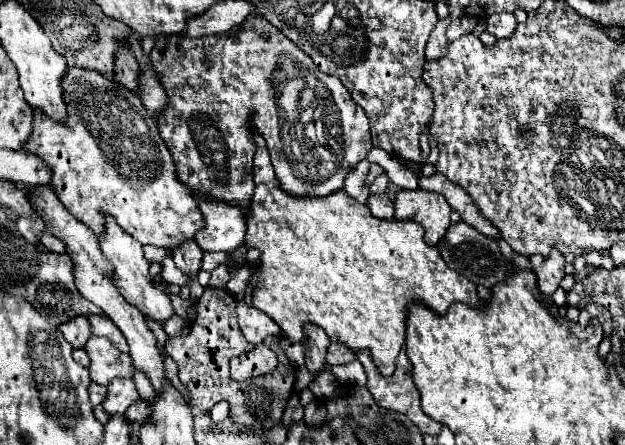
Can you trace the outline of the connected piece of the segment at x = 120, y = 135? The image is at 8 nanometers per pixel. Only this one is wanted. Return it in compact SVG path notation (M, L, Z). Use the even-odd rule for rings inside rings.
M69 67L63 77L63 93L69 109L69 121L65 125L53 125L35 113L31 139L25 143L25 151L39 155L53 171L51 187L59 201L83 221L95 235L105 231L105 215L111 215L123 231L127 231L141 245L155 245L163 249L177 249L179 245L193 241L195 233L205 227L197 201L189 197L189 189L173 177L173 161L169 149L157 133L157 121L151 117L137 93L129 93L119 83L111 83L101 73L89 73L89 69Z

